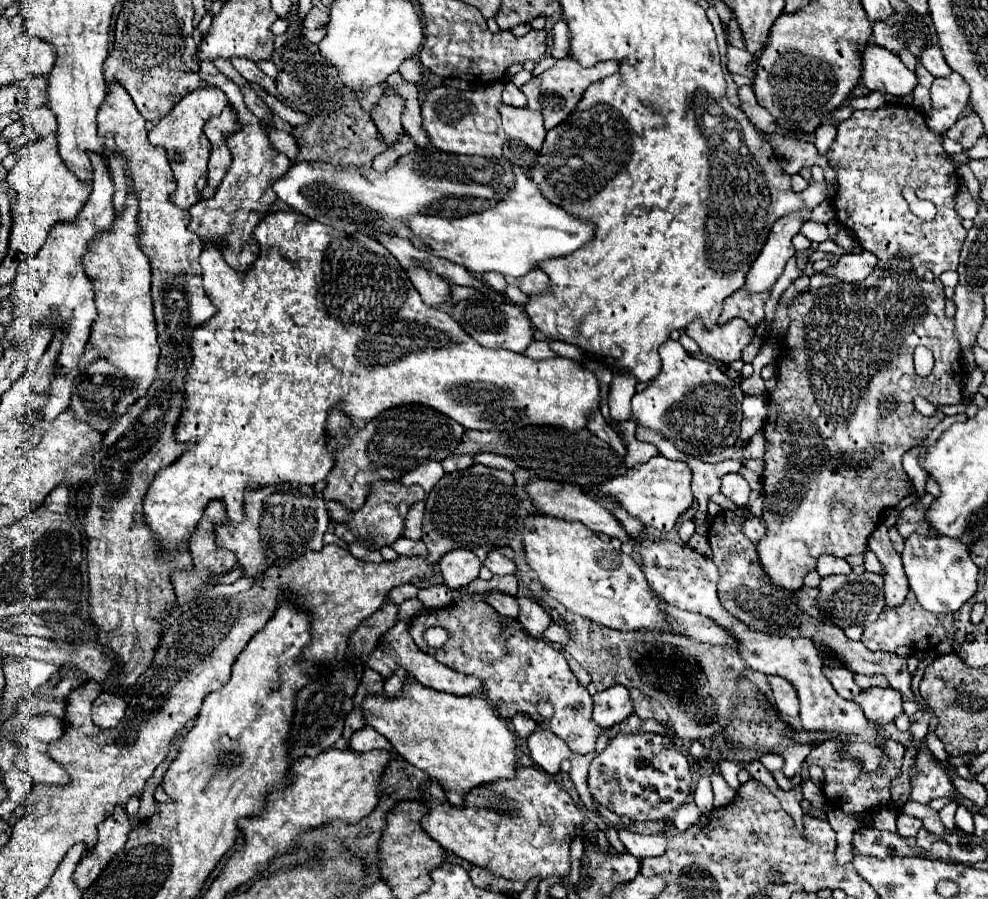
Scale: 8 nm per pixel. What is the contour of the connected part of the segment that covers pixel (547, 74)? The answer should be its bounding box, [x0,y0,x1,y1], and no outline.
[520,57,620,129]

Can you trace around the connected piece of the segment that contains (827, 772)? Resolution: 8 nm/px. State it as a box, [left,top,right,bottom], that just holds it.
[806,739,904,813]

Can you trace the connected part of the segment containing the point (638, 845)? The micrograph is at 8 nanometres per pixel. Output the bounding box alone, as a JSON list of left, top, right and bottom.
[618,829,668,859]

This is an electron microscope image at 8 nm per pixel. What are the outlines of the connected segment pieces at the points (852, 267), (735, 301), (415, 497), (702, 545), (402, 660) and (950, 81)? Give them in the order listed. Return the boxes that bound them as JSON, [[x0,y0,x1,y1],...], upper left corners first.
[[820,251,876,283],[718,289,770,327],[326,481,426,549],[686,535,710,555],[366,619,482,695],[926,73,968,133]]

